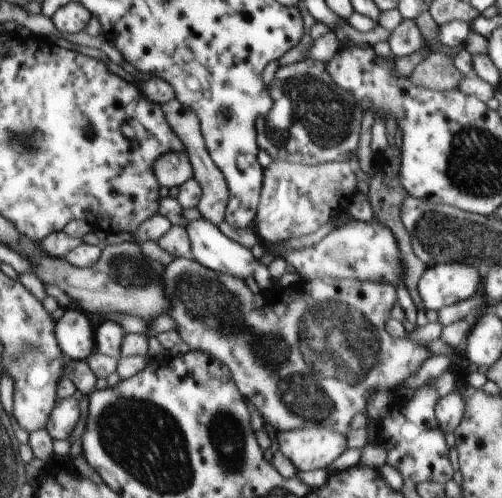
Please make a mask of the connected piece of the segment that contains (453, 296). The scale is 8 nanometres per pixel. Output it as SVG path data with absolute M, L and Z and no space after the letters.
M438 263L434 268L427 268L420 277L417 288L426 310L439 311L457 302L476 295L480 288L480 273L474 266L462 263Z

